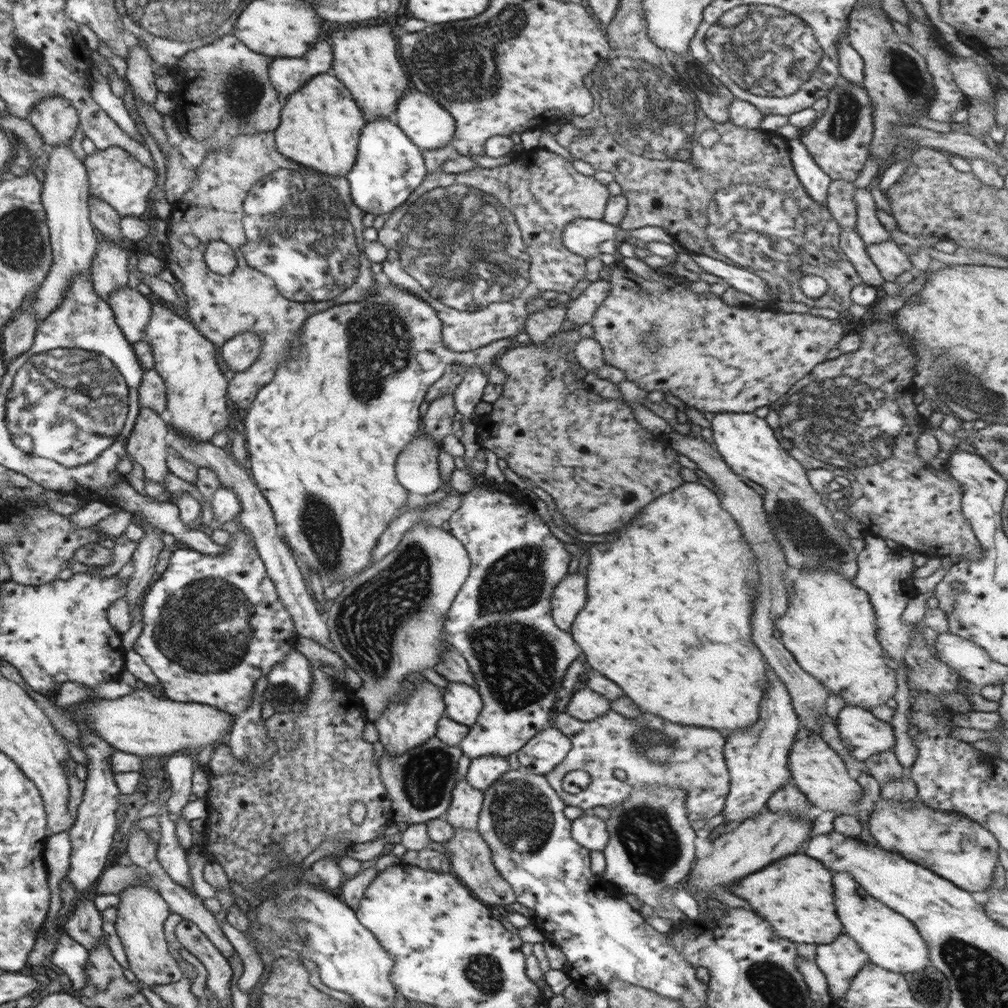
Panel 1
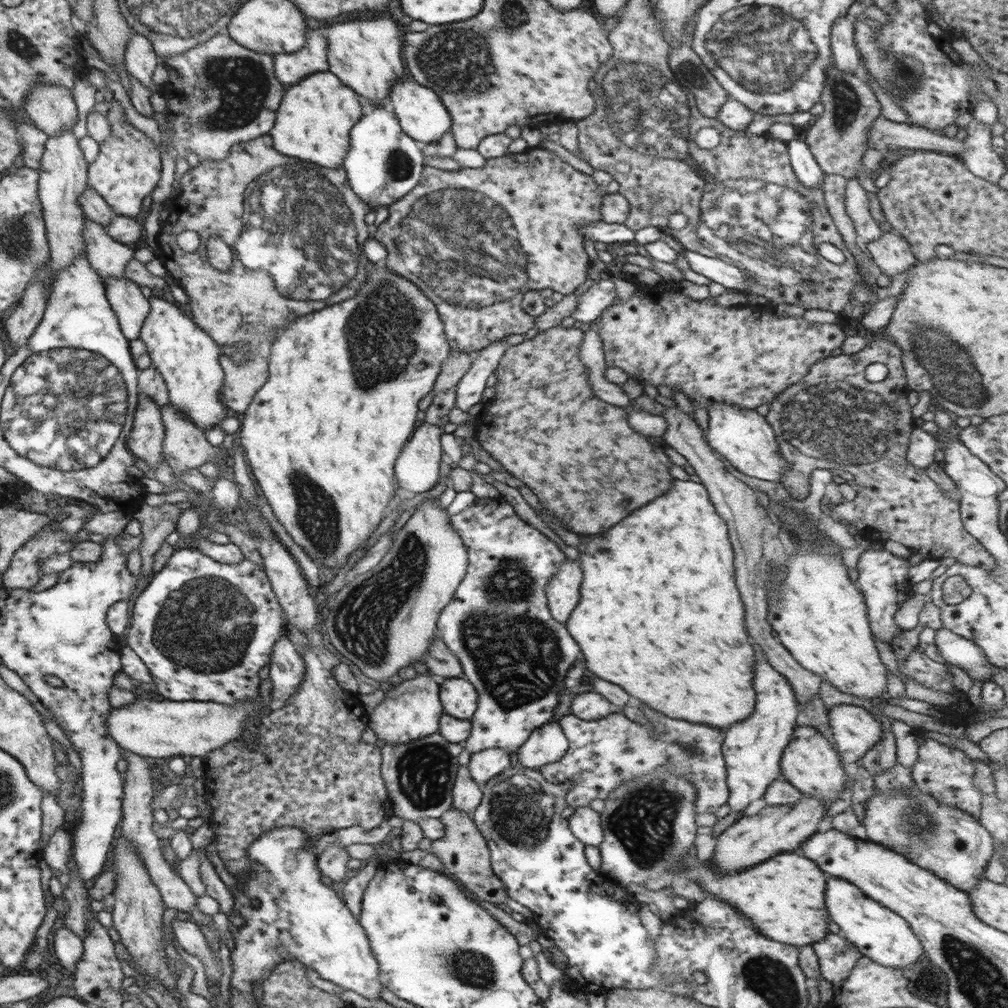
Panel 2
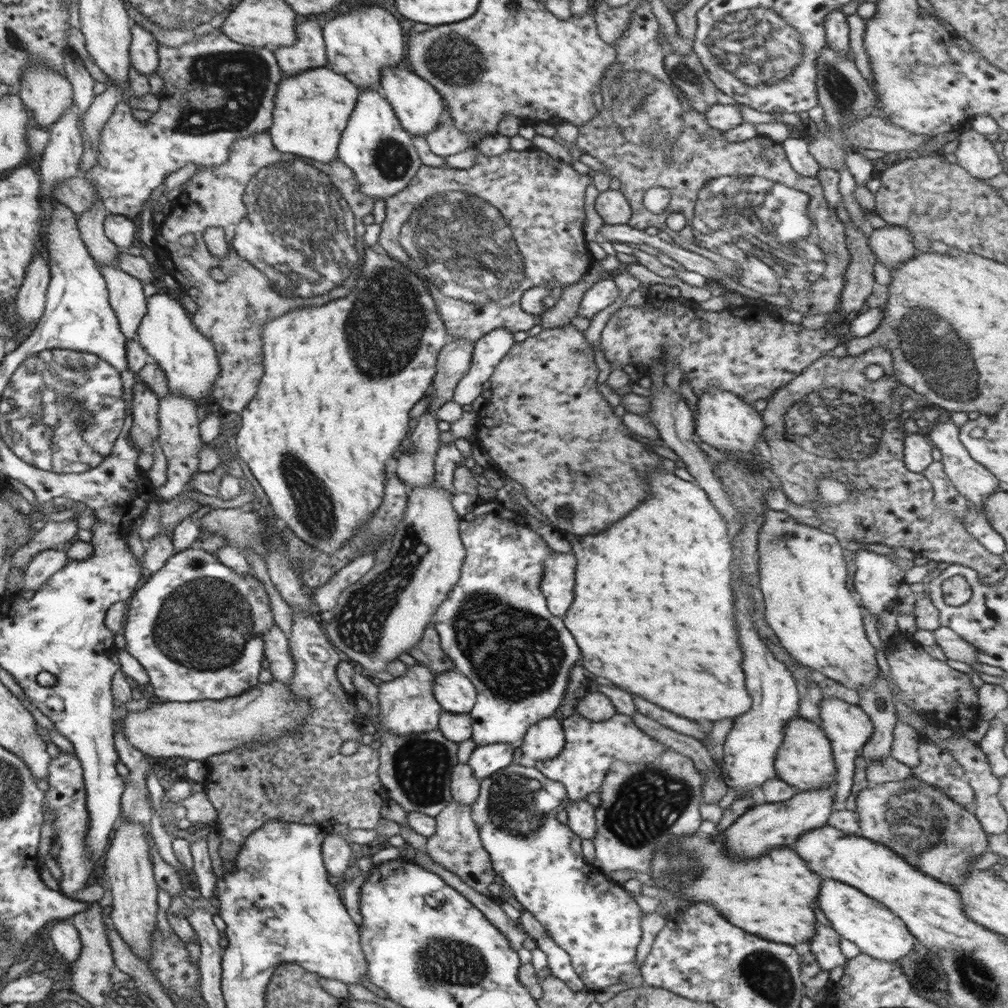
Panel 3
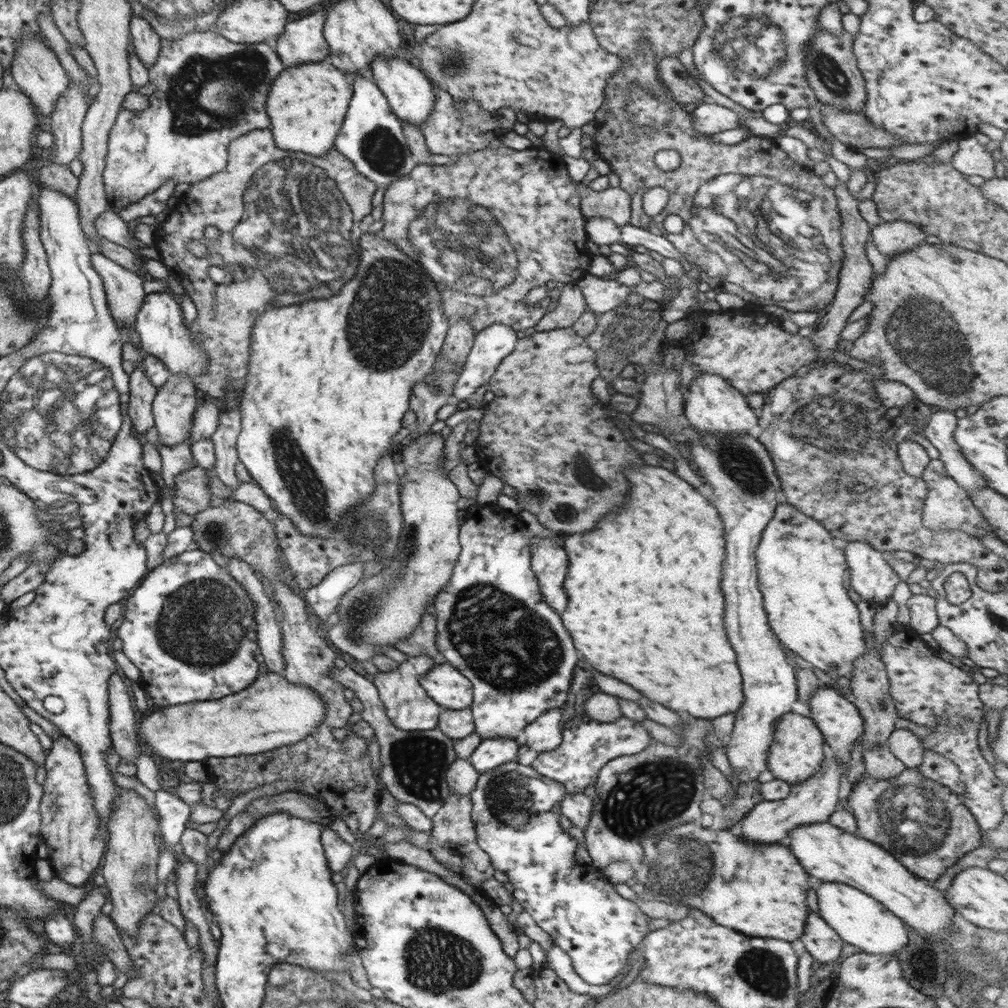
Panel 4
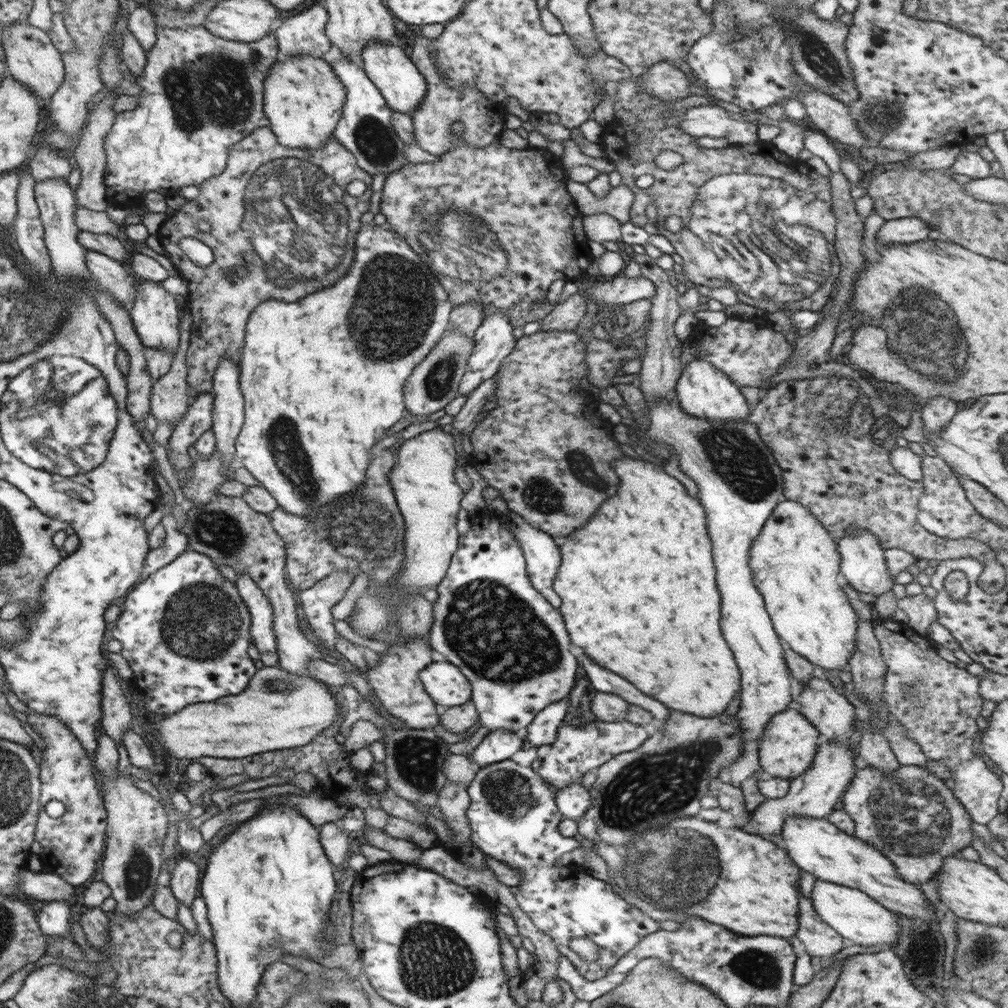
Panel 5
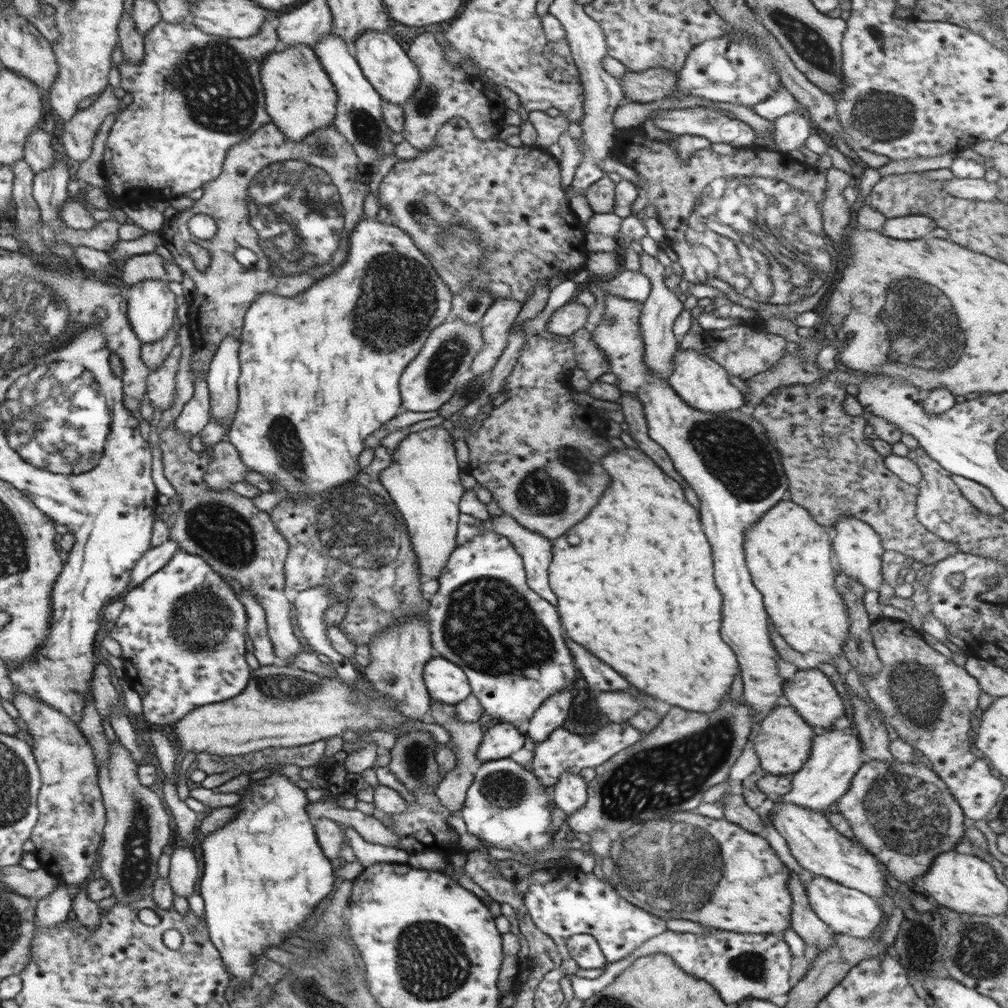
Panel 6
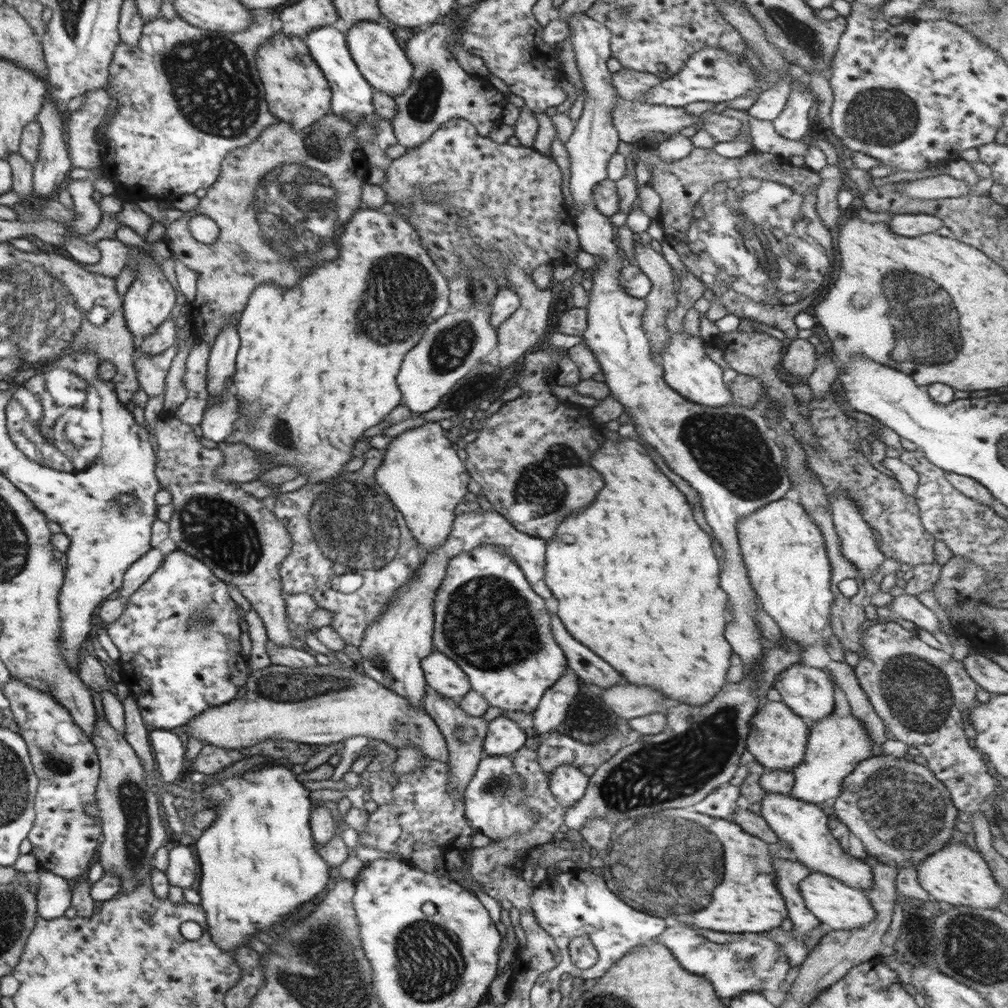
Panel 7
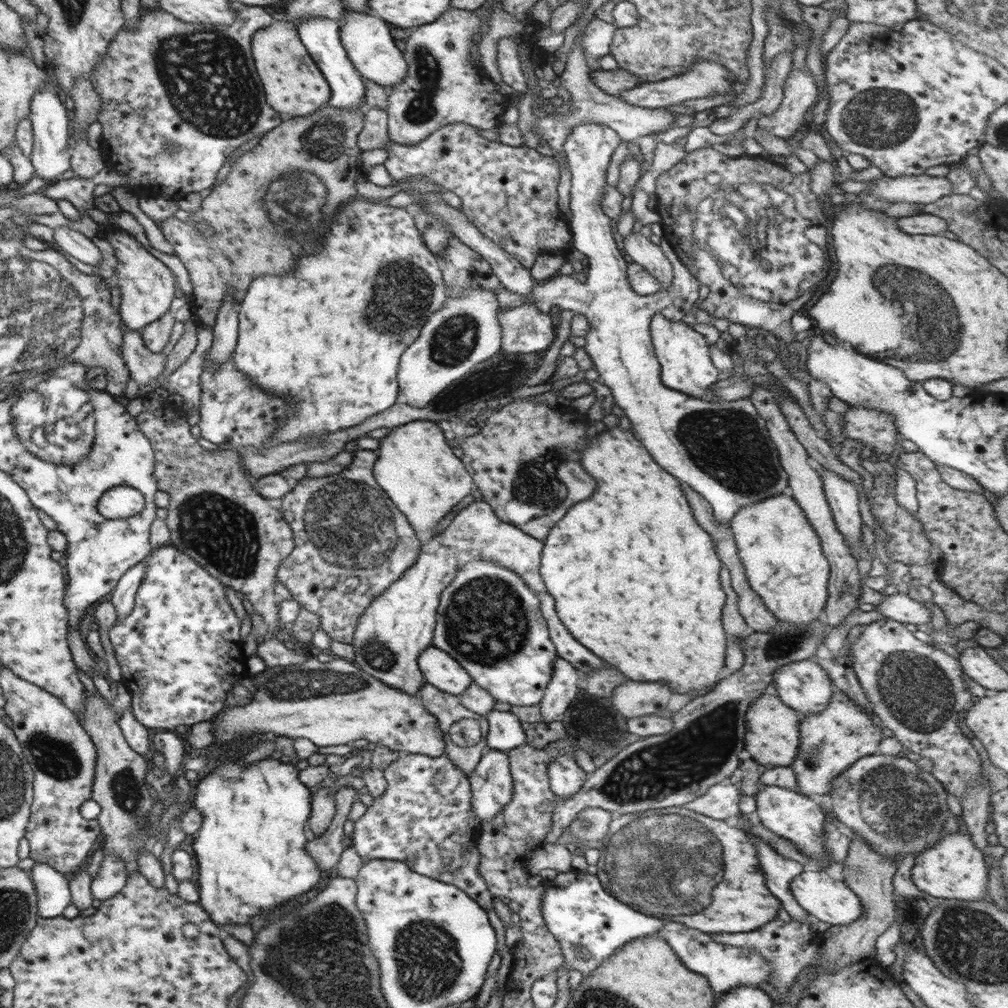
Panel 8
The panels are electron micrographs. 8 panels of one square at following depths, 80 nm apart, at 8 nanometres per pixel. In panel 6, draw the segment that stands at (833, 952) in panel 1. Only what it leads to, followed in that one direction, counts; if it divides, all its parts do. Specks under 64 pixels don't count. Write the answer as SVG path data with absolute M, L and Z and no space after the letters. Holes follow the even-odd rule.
M790 869L788 877L788 888L792 892L792 922L791 928L806 943L817 946L818 950L835 945L835 932L812 910L805 893L805 888L800 883L800 878L794 870Z

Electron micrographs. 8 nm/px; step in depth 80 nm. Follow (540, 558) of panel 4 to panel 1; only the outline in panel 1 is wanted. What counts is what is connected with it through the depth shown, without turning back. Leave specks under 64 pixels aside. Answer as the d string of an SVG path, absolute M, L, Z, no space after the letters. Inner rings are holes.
M567 572L564 580L554 588L551 613L558 628L570 632L570 624L586 604L586 578L582 574Z

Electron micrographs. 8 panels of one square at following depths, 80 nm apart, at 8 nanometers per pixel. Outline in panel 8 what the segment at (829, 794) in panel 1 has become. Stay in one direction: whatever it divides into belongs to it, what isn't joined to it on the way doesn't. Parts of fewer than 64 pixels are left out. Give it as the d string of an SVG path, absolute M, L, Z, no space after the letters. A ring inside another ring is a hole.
M762 693L751 702L751 706L745 714L745 755L754 759L757 763L767 768L790 767L799 751L800 744L800 714L787 704L784 704L779 697Z

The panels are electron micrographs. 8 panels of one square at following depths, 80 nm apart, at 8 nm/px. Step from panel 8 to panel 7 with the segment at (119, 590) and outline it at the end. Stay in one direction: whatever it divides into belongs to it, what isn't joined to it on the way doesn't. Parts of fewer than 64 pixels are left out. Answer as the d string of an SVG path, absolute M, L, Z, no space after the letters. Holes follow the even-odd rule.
M170 540L164 541L159 548L154 548L142 556L131 568L123 574L122 588L118 592L118 600L120 603L128 603L130 596L136 592L140 586L148 580L148 577L158 569L160 564L164 562L164 556L168 556L170 552L177 550L177 547Z

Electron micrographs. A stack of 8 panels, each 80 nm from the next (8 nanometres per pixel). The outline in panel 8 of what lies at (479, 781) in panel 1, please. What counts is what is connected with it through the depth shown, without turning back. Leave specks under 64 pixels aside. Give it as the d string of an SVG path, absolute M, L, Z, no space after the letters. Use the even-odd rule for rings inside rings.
M492 709L484 717L489 722L486 748L508 753L513 748L526 745L525 732L515 714Z

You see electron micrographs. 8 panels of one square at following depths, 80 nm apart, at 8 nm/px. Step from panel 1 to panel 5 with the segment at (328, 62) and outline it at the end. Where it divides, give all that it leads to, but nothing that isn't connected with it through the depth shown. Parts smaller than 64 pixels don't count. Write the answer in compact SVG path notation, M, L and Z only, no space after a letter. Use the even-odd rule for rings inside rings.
M317 2L297 15L284 18L274 34L280 54L328 57L332 48L325 31L328 21L326 7Z

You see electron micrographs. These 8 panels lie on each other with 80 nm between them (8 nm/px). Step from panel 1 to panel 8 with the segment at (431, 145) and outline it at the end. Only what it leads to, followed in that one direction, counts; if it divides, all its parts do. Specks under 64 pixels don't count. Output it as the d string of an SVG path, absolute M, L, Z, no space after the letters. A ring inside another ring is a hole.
M345 10L343 16L346 17L346 22L339 28L340 39L348 59L354 64L354 69L363 79L370 80L387 91L393 89L396 84L402 84L408 72L408 63L404 61L403 53L394 42L393 27L373 13Z

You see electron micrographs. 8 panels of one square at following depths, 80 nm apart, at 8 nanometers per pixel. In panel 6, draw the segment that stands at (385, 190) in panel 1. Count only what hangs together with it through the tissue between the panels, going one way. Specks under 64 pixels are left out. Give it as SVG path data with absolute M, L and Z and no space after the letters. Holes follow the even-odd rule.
M332 32L323 38L324 40L320 40L312 50L318 56L320 65L323 65L324 71L328 73L328 77L338 93L336 118L333 124L336 130L352 144L361 162L371 167L373 164L377 164L384 154L394 154L394 147L397 145L388 136L392 130L384 121L382 98L364 77L358 62L355 60L354 53L348 45L344 44L344 40L340 40L340 37Z

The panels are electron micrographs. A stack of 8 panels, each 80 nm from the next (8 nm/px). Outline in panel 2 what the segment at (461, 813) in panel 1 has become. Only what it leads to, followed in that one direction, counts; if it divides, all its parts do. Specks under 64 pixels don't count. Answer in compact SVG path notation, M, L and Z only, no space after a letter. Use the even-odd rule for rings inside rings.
M459 765L453 782L451 809L467 812L472 815L480 806L483 798L482 787L472 777L467 766Z

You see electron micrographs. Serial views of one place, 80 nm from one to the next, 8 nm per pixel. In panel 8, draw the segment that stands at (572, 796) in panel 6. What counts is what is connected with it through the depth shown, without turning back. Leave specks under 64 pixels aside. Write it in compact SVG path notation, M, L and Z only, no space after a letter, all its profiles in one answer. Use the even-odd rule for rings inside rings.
M560 755L550 761L547 764L547 775L552 792L561 800L578 792L589 776L570 755Z

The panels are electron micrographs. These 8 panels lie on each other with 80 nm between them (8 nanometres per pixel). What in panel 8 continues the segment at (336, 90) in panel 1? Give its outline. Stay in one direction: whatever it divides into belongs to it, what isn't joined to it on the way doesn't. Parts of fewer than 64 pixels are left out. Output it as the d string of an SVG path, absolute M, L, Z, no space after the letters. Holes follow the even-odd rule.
M274 21L270 26L258 29L252 35L251 46L256 70L266 90L268 105L281 116L290 119L308 118L329 103L330 86L306 51L291 21Z

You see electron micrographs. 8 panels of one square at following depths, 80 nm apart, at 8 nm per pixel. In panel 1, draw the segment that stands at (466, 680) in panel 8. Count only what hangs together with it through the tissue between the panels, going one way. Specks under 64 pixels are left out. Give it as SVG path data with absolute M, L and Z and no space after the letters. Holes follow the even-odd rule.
M448 681L442 693L445 715L471 727L483 707L483 700L477 689L463 682Z

